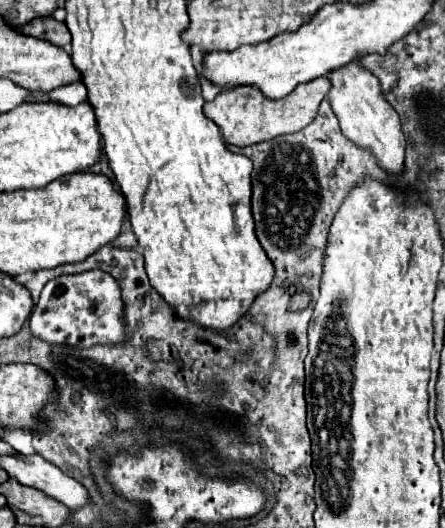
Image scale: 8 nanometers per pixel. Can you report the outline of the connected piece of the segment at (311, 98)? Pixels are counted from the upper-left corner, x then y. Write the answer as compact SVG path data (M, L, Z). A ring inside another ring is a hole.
M321 76L307 84L299 84L291 94L279 100L271 100L255 86L235 86L231 90L223 90L213 102L205 102L203 112L207 118L211 118L221 128L225 142L235 144L235 146L251 146L257 142L271 140L279 134L297 132L305 128L307 124L311 124L329 88L331 88L329 78Z

